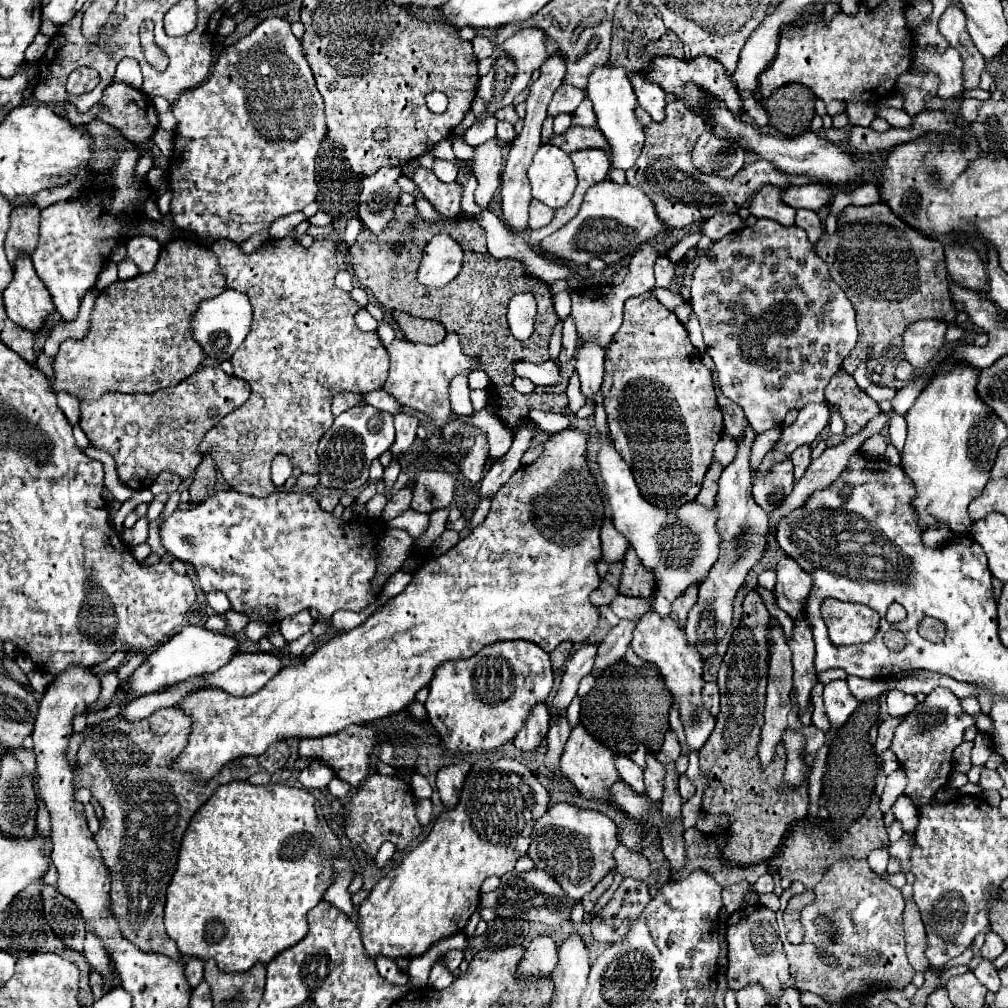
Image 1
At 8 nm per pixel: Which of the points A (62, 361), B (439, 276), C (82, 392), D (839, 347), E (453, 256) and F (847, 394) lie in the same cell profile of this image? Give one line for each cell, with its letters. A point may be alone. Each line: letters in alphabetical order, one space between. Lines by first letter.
A C
B E
D
F

